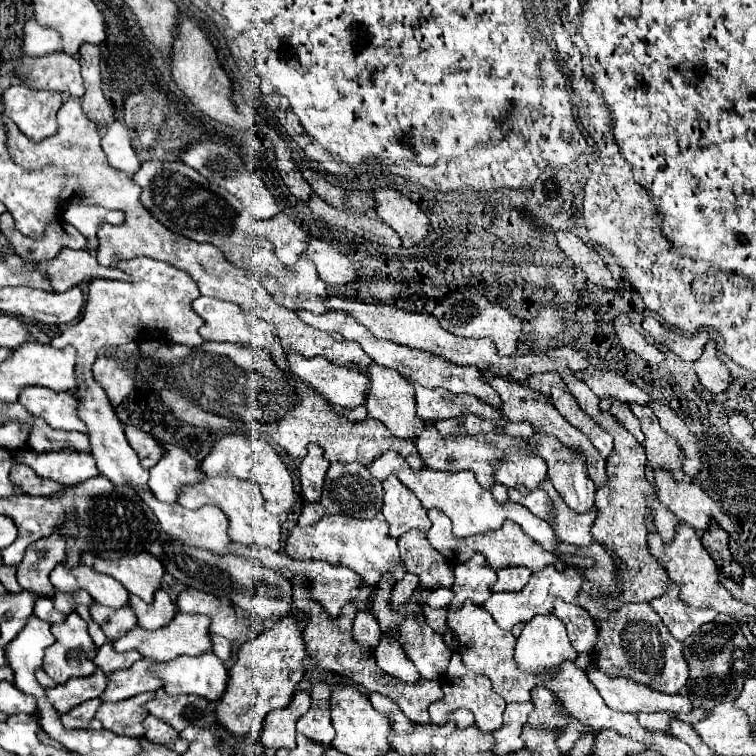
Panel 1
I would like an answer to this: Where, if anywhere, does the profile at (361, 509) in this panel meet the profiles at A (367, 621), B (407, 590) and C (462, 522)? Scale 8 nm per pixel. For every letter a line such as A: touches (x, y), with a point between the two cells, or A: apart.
A: apart
B: apart
C: touches (373, 475)

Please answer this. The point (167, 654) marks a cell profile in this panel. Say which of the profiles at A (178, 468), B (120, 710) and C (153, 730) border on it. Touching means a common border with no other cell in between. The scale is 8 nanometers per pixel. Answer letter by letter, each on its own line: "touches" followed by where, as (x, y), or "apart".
A: apart
B: apart
C: apart

